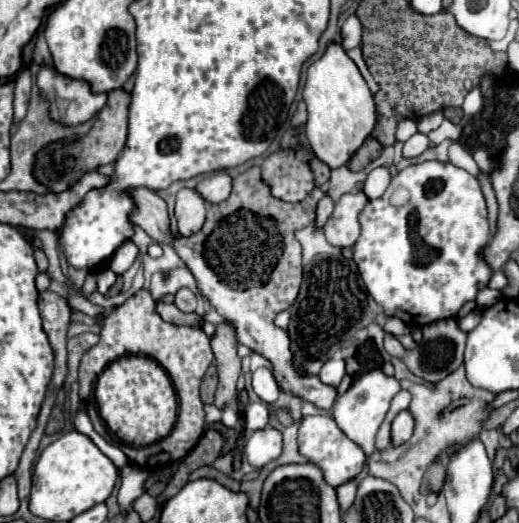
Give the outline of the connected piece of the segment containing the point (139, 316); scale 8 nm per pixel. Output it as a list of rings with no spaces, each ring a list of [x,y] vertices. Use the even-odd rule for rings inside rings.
[[[139,291],[135,293],[131,299],[127,299],[123,305],[119,305],[103,323],[101,335],[99,335],[99,343],[95,347],[91,347],[83,359],[81,359],[81,367],[79,367],[79,397],[81,403],[85,405],[85,409],[89,411],[89,419],[95,427],[95,431],[109,443],[117,445],[129,459],[129,463],[137,463],[137,467],[163,467],[169,463],[179,461],[181,457],[185,457],[199,441],[199,437],[203,435],[205,429],[205,411],[203,411],[203,403],[199,399],[199,385],[201,379],[205,375],[205,371],[209,369],[209,365],[213,363],[213,351],[209,347],[209,337],[203,333],[201,327],[181,327],[181,325],[173,325],[173,323],[165,323],[157,313],[155,313],[155,301],[151,299],[151,295],[147,291]],[[123,355],[147,355],[153,357],[171,377],[173,385],[175,385],[175,393],[179,397],[179,415],[177,415],[177,423],[173,427],[173,431],[147,447],[129,447],[119,443],[109,429],[105,427],[103,419],[99,417],[97,409],[91,403],[91,393],[93,393],[93,385],[99,377],[99,373],[115,359],[123,357]]]

